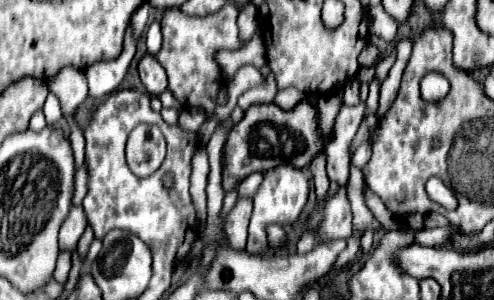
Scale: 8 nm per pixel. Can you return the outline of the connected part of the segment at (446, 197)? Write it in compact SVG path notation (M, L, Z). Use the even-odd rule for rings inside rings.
M430 178L426 182L426 192L434 202L444 206L446 210L456 210L458 208L458 198L456 198L454 190L448 188L440 178Z

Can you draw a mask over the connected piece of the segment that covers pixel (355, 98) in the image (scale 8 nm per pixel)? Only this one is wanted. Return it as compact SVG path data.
M352 78L344 86L344 104L346 106L356 106L358 102L360 102L360 82L356 78Z

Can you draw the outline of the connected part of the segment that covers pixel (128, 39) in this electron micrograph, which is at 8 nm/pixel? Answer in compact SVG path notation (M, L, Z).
M128 24L126 36L124 36L122 54L118 56L118 60L112 60L108 64L94 64L86 72L88 88L90 88L88 94L92 98L102 98L102 96L108 96L114 90L118 90L120 82L126 76L126 70L130 66L130 60L134 58L134 50L136 50L136 42L132 38L130 24Z

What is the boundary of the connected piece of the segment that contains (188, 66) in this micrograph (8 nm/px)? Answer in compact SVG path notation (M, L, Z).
M226 4L216 16L188 16L180 8L168 8L160 20L164 44L158 52L158 62L168 74L168 88L182 106L204 108L208 116L216 110L216 98L222 88L224 70L216 62L220 50L238 50L244 46L238 32L238 8Z

